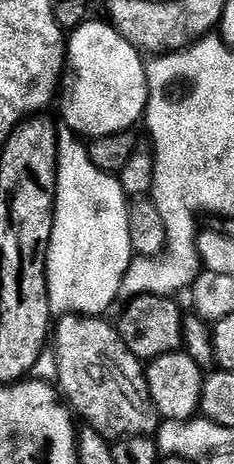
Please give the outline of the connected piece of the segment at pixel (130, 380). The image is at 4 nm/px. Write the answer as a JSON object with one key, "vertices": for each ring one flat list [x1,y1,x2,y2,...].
{"vertices":[[65,313,60,318,51,331,51,347,52,350,53,347,57,350,57,379,61,382,59,391,67,400,68,406,97,430,94,432,109,437,149,435,156,432,163,420,157,413,157,406,153,404,145,380,145,367,142,360,137,359,135,353,127,349,127,345,123,345,116,326,110,320,108,323,108,318,105,317,82,317,76,313]]}

